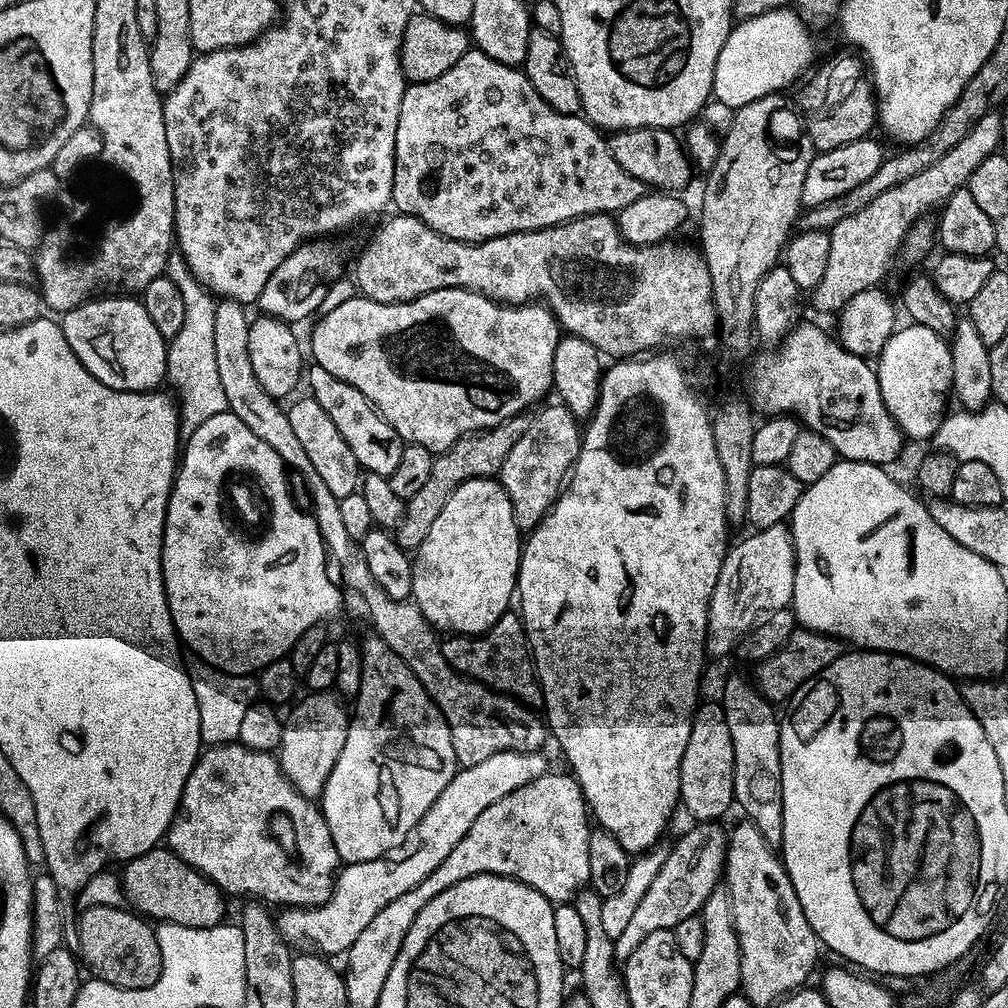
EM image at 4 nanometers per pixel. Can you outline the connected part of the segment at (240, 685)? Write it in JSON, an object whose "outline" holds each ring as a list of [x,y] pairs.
{"outline":[[[192,658],[186,664],[190,686],[194,686],[194,698],[198,698],[198,726],[200,739],[205,745],[231,744],[239,741],[246,710],[257,703],[261,695],[257,677],[252,674],[223,672],[212,663]]]}

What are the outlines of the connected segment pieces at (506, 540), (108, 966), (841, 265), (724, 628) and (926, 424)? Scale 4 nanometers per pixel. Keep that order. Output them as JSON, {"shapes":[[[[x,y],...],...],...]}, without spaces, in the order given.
{"shapes":[[[[474,478],[462,482],[450,498],[446,498],[446,506],[442,506],[442,514],[434,518],[434,526],[430,526],[430,534],[426,534],[426,542],[415,549],[412,561],[412,595],[411,603],[424,615],[426,622],[440,634],[457,636],[477,636],[504,612],[509,611],[511,602],[517,595],[516,575],[520,569],[520,550],[522,547],[522,530],[516,524],[514,510],[506,490],[496,478]]],[[[114,905],[90,906],[79,915],[80,921],[74,924],[78,956],[95,979],[124,988],[142,988],[156,983],[162,973],[162,955],[156,929],[145,917],[127,907]]],[[[999,111],[978,118],[978,123],[970,129],[970,134],[966,134],[966,138],[962,138],[962,142],[958,142],[958,146],[954,146],[954,150],[950,150],[950,154],[938,158],[938,162],[934,162],[934,166],[926,166],[926,170],[922,170],[922,174],[918,174],[914,178],[906,178],[906,182],[898,182],[898,186],[890,186],[890,190],[882,190],[882,194],[878,194],[878,198],[874,198],[874,202],[870,202],[870,206],[862,206],[862,210],[858,210],[858,214],[850,214],[850,218],[842,218],[842,222],[838,222],[830,229],[828,232],[830,258],[828,258],[822,280],[810,292],[812,304],[818,311],[839,313],[840,309],[846,306],[846,302],[850,302],[850,298],[854,298],[854,294],[862,294],[862,290],[870,290],[881,283],[880,279],[887,274],[892,259],[897,259],[900,245],[904,243],[904,235],[909,232],[912,225],[917,220],[927,217],[931,208],[936,210],[943,206],[950,198],[950,194],[954,194],[954,190],[967,185],[970,174],[974,174],[974,170],[978,170],[978,166],[982,166],[982,162],[986,162],[986,158],[997,155],[999,148],[996,147],[1005,139],[1002,134],[1000,118]]],[[[775,524],[753,531],[751,534],[753,536],[748,536],[737,544],[735,541],[724,554],[722,570],[718,574],[718,582],[714,586],[714,594],[708,607],[706,652],[709,657],[724,656],[731,648],[735,649],[744,639],[744,635],[757,623],[758,616],[755,616],[755,612],[767,614],[779,608],[787,608],[792,603],[796,551],[792,545],[791,531],[784,524]]],[[[909,323],[893,332],[875,361],[878,386],[882,390],[882,402],[909,441],[928,440],[935,437],[938,426],[946,415],[951,382],[951,350],[943,336],[926,330],[926,326]]]]}

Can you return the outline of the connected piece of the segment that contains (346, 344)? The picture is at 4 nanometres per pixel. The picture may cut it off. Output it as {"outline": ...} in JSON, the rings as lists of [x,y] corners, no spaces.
{"outline":[[[443,288],[427,292],[413,300],[398,303],[374,303],[370,299],[357,296],[354,299],[347,299],[342,306],[336,306],[334,310],[323,313],[316,322],[312,332],[311,356],[315,364],[322,366],[322,370],[330,370],[334,378],[342,378],[342,382],[350,382],[350,386],[362,390],[362,394],[366,394],[369,402],[384,415],[386,422],[390,422],[390,426],[394,426],[394,430],[398,430],[398,434],[404,441],[426,446],[433,454],[444,452],[452,443],[466,435],[482,432],[485,428],[493,428],[510,418],[527,413],[531,404],[539,405],[545,399],[543,396],[552,388],[554,350],[562,335],[562,329],[557,324],[555,316],[543,303],[499,304],[496,300],[471,292],[469,288],[455,290]]]}

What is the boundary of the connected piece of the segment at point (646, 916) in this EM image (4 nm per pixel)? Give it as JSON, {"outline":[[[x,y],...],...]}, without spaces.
{"outline":[[[716,822],[697,823],[692,826],[696,828],[690,829],[676,845],[671,845],[666,862],[662,862],[662,870],[658,870],[658,878],[654,878],[654,882],[650,882],[650,890],[646,890],[642,902],[638,902],[638,907],[635,908],[634,914],[630,917],[630,922],[622,929],[622,934],[618,934],[618,938],[612,942],[617,961],[628,960],[630,954],[634,954],[634,950],[638,950],[642,941],[650,938],[650,934],[654,934],[658,930],[671,932],[678,926],[678,922],[699,913],[706,898],[710,898],[710,894],[722,880],[724,855],[728,852],[728,838],[725,829],[720,829],[720,826]]]}

